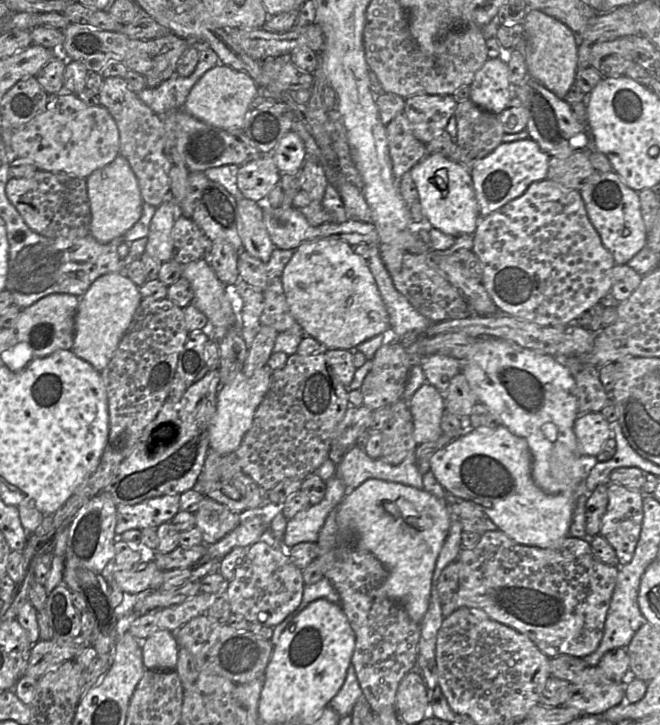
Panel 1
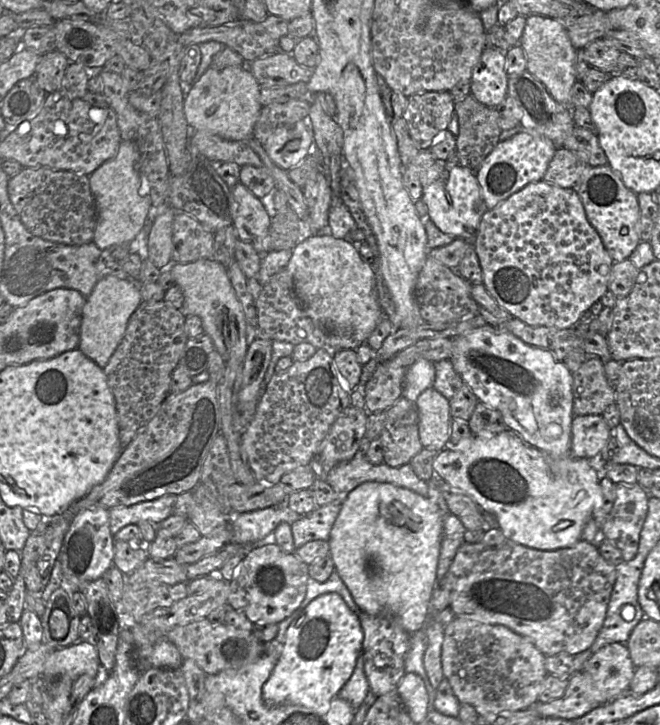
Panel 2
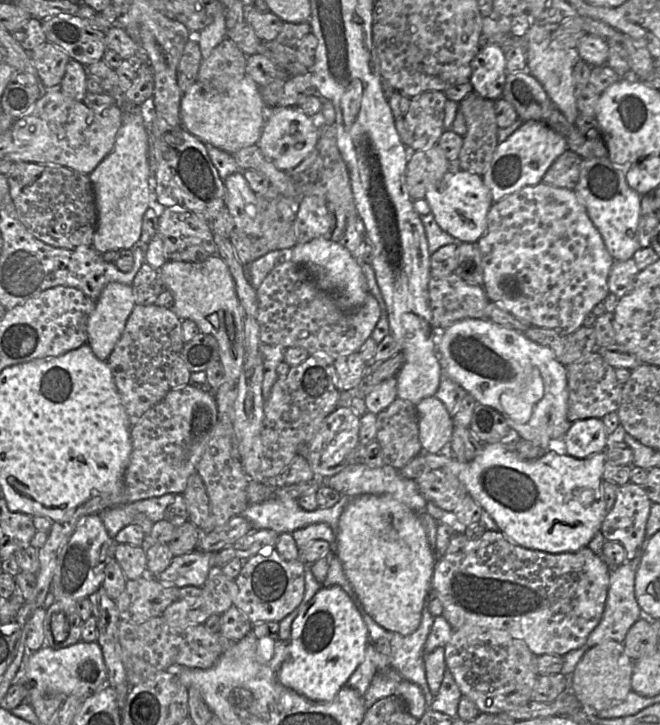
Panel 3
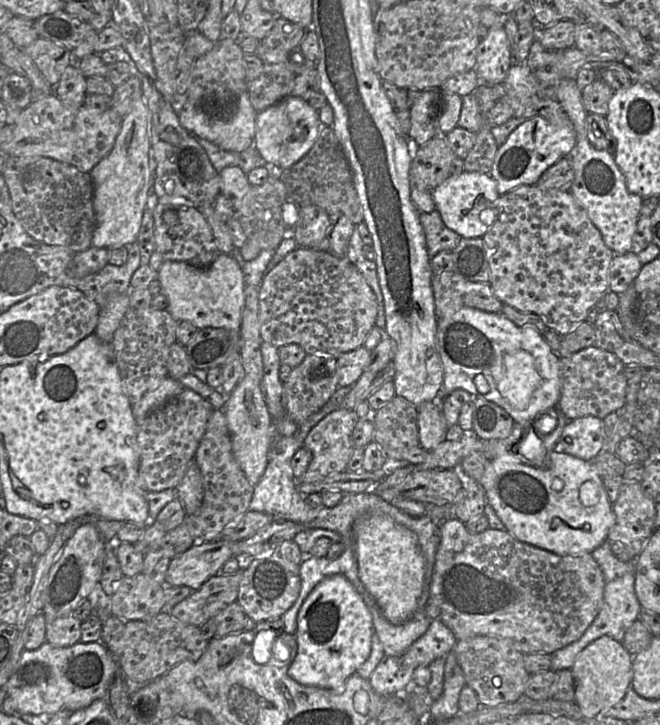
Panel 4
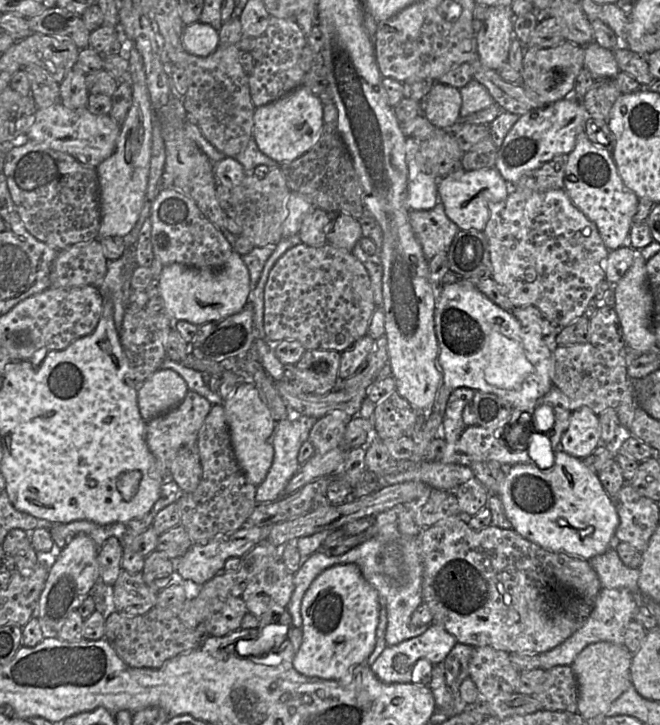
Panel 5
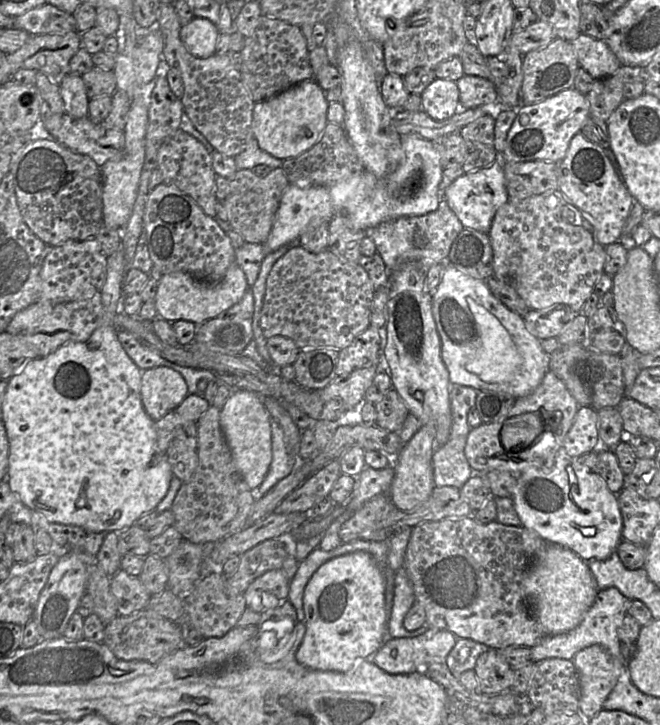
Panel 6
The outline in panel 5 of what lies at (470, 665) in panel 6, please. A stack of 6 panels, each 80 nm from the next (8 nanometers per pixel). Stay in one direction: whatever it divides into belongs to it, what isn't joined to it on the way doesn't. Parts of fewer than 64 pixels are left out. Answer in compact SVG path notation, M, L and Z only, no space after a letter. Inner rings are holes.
M456 643L442 663L446 685L456 702L461 702L460 685L469 676L469 661L474 647Z

